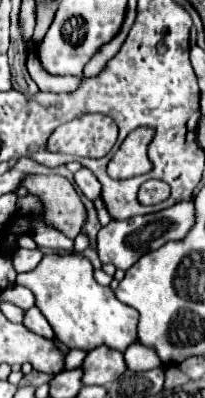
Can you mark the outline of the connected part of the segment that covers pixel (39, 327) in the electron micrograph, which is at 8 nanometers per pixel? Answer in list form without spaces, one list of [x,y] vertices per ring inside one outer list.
[[[31,307],[31,309],[25,313],[23,325],[25,325],[27,329],[31,329],[31,331],[43,335],[43,337],[47,337],[47,339],[55,339],[55,333],[53,333],[49,321],[43,319],[43,313],[41,313],[37,307]]]

